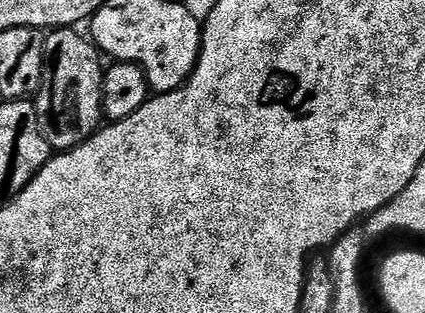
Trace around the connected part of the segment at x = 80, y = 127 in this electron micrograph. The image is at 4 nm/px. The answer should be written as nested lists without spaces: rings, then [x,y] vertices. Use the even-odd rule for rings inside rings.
[[[56,28],[47,35],[44,46],[44,74],[34,105],[38,111],[38,121],[44,138],[48,138],[51,149],[59,153],[68,152],[71,148],[80,146],[104,124],[103,57],[83,33],[82,36],[74,28]]]

